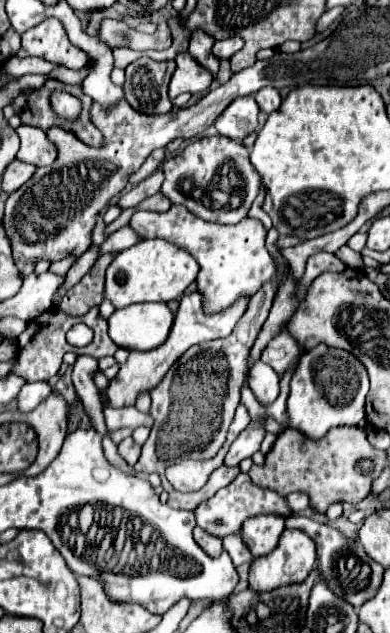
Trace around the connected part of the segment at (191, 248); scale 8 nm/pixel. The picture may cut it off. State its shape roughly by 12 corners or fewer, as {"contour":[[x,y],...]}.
{"contour":[[183,206],[135,210],[142,239],[185,248],[199,262],[209,314],[253,296],[275,274],[267,230],[225,226]]}

